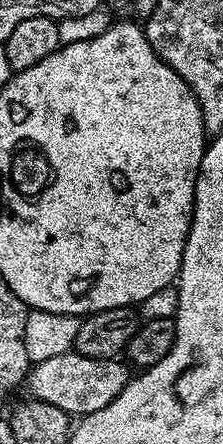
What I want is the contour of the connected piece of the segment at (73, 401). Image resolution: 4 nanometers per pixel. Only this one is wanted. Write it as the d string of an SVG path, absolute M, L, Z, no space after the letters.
M73 350L60 354L56 358L39 360L28 373L29 395L35 400L43 400L75 417L88 416L96 410L104 410L104 406L111 404L130 383L131 369L121 362L122 360L118 358L112 360L86 358Z

